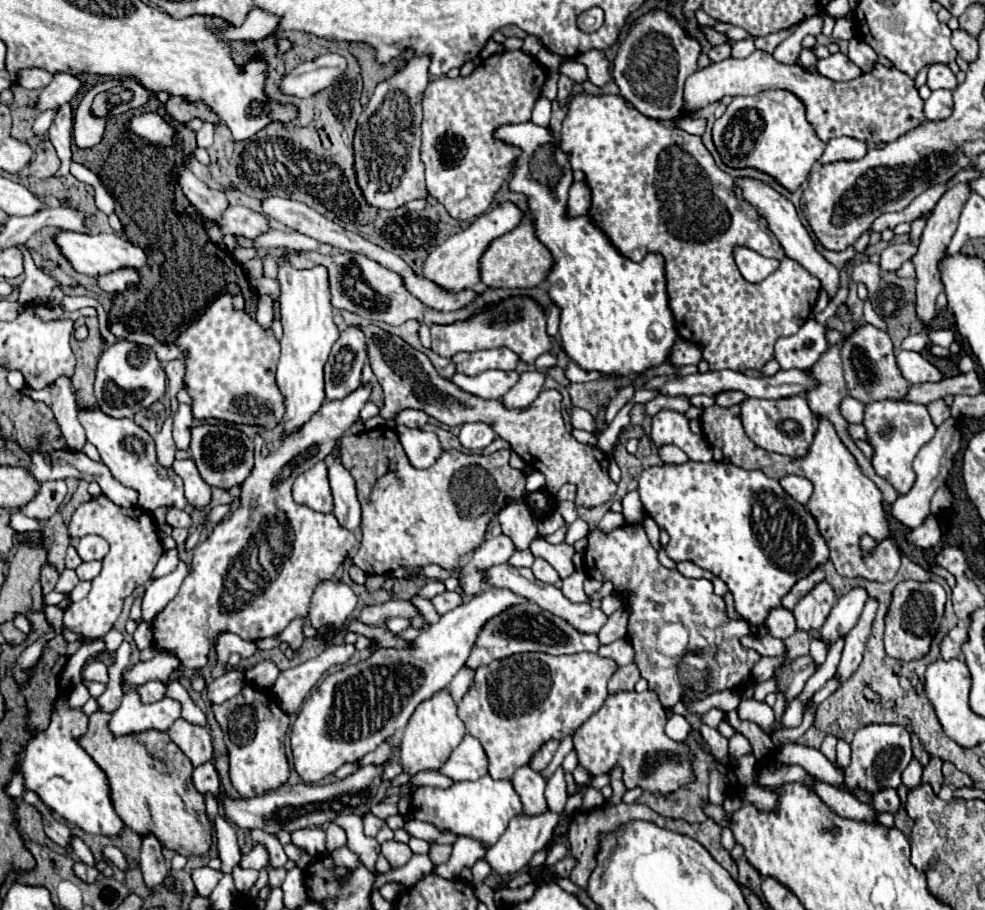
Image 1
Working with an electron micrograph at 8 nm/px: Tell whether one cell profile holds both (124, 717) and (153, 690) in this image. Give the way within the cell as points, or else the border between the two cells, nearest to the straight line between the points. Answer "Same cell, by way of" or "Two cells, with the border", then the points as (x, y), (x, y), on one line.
Two cells, with the border (136, 686), (136, 691), (138, 692), (138, 695), (140, 696), (140, 701), (142, 701), (142, 703), (157, 703), (166, 696)

